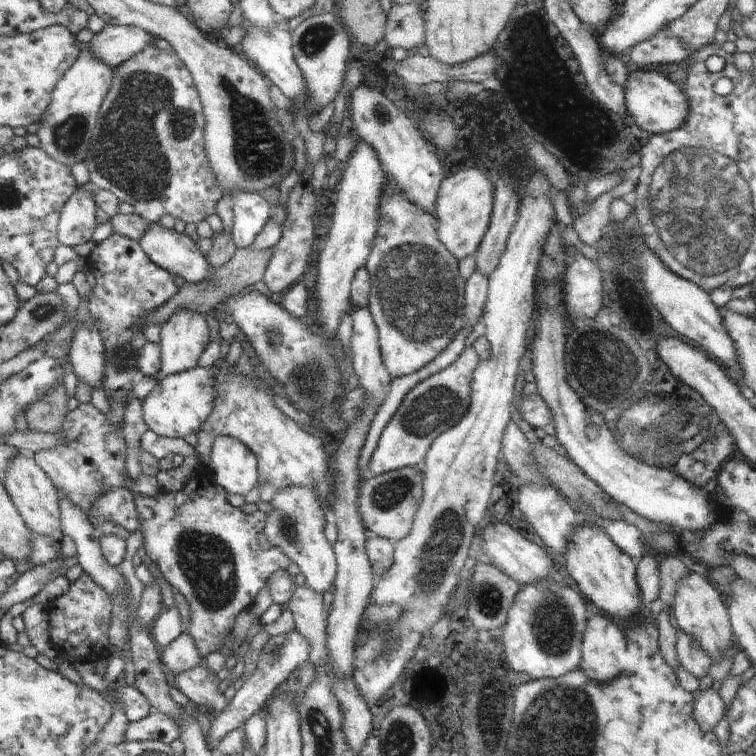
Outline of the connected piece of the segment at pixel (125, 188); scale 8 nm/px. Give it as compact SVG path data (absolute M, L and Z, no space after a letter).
M148 45L113 70L112 84L102 101L96 127L85 160L90 180L110 191L119 202L128 202L149 223L158 223L164 214L184 222L202 222L215 212L223 192L210 168L205 151L205 116L191 72L182 59L159 47Z

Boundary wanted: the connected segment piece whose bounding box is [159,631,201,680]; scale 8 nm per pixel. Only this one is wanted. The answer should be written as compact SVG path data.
M183 631L167 647L159 649L160 658L168 677L198 667L201 654L194 639Z

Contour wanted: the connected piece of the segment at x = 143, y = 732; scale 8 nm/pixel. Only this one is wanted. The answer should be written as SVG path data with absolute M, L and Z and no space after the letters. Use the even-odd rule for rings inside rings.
M160 712L149 714L139 721L130 721L123 742L158 741L170 744L179 738L177 722Z

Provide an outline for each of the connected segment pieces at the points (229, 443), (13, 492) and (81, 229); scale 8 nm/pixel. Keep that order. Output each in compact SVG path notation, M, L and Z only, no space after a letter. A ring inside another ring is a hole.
M217 437L207 458L212 479L230 494L245 496L259 482L256 455L236 437Z
M21 452L12 458L2 484L28 528L44 536L58 539L63 536L56 489L48 475L36 464L32 455Z
M76 189L64 204L57 224L57 239L64 246L78 246L91 240L96 223L97 206L94 193Z

